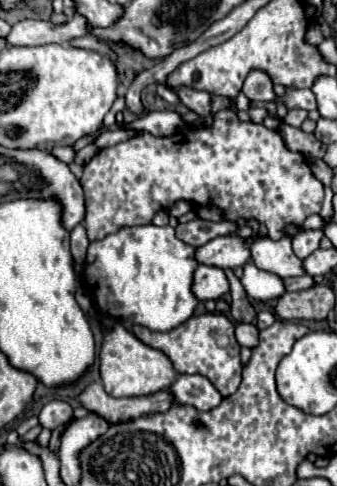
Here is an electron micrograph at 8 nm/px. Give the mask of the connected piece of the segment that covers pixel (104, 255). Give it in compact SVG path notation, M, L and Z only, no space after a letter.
M171 225L123 227L101 241L91 241L83 265L83 287L103 315L123 321L127 329L143 325L151 331L171 331L185 323L199 303L191 291L197 265L195 247L177 239Z

